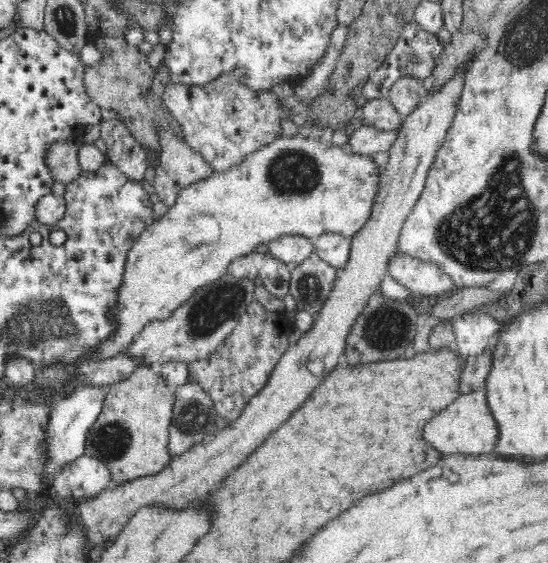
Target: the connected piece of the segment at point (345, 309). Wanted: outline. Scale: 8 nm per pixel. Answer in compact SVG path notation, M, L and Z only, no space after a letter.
M468 62L453 79L448 81L437 93L427 93L419 102L416 109L404 119L404 129L400 131L389 149L388 163L380 168L377 181L378 193L374 197L370 215L362 229L354 233L350 242L350 255L346 265L338 268L336 277L332 282L332 287L326 299L322 302L322 307L313 319L312 327L296 341L290 344L288 349L280 356L273 372L270 374L270 381L265 388L261 389L256 396L246 405L240 417L228 423L225 429L218 429L216 433L204 437L200 444L190 448L188 452L180 456L174 456L168 465L165 465L154 475L140 477L124 484L117 484L101 491L95 497L81 501L72 509L72 514L86 524L88 528L88 541L94 545L102 545L111 537L116 537L117 533L124 527L124 524L140 509L148 504L166 504L174 506L184 506L190 501L206 498L210 493L218 491L219 483L232 474L246 458L256 451L256 448L287 419L290 419L292 412L296 411L316 389L326 376L339 364L343 349L345 348L346 337L354 325L359 313L366 307L370 294L380 288L380 283L389 272L391 260L397 255L397 241L401 235L402 227L410 212L416 205L418 197L424 190L427 171L433 164L434 154L442 145L446 130L450 127L455 114L455 105L458 103L461 89L463 86L463 75L468 67Z

